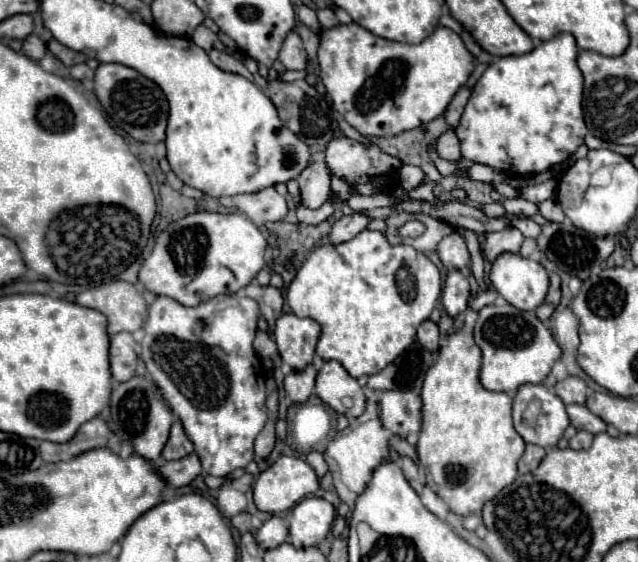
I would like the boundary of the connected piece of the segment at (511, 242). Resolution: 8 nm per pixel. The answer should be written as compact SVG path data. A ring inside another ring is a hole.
M506 228L506 230L500 230L500 232L490 232L490 234L486 234L484 256L488 260L494 260L502 252L520 252L522 242L524 242L524 236L516 228Z

